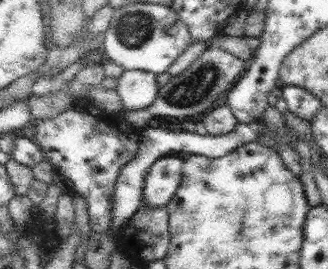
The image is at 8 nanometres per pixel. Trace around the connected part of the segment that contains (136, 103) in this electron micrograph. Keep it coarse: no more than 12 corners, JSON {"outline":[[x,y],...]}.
{"outline":[[124,70],[117,92],[124,111],[145,110],[158,95],[157,75]]}

